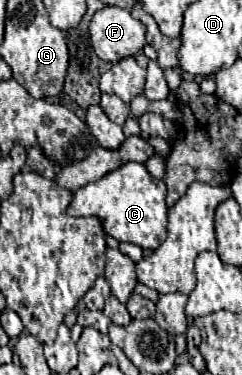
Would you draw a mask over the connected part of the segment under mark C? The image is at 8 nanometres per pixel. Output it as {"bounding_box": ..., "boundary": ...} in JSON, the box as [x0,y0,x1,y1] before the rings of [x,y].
{"bounding_box":[67,163,167,249],"boundary":[[[125,163],[105,177],[87,183],[73,193],[67,207],[71,217],[97,217],[107,235],[117,241],[127,241],[143,249],[157,249],[167,237],[167,205],[165,183],[151,177],[143,163]]]}

